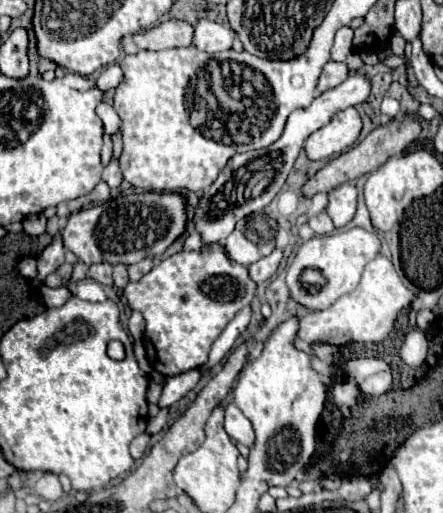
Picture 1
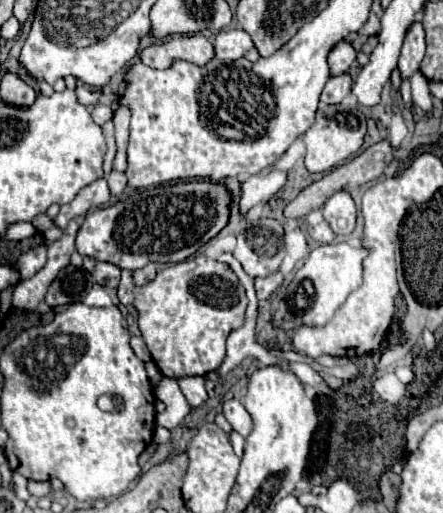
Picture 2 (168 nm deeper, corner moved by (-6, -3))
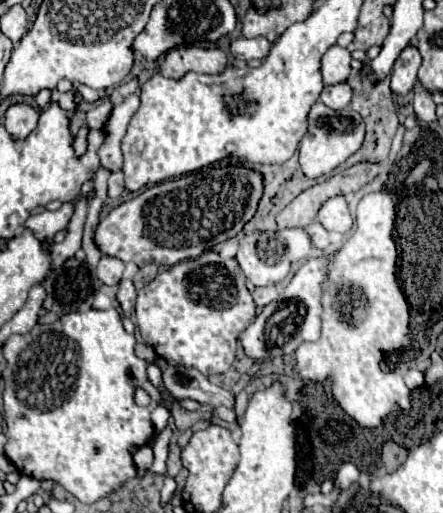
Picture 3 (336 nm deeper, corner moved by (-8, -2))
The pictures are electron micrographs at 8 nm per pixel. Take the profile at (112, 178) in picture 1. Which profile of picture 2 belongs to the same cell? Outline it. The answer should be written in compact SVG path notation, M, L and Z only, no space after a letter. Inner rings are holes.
M112 171L112 173L106 177L106 181L108 181L108 187L110 187L110 193L112 193L112 195L120 195L120 193L124 191L126 183L128 183L126 175L124 175L124 173L118 173L118 171Z

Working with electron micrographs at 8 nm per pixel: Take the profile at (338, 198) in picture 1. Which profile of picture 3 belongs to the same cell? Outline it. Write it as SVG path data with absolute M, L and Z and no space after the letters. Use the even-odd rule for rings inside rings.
M336 196L324 202L324 206L318 212L318 222L330 232L346 234L352 228L352 216L346 200L342 196Z

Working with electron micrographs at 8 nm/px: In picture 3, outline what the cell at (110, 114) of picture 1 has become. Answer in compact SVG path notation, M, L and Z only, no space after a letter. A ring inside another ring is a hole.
M104 100L102 104L94 106L94 108L86 114L86 118L88 118L88 120L86 120L86 124L88 124L88 128L102 128L102 126L104 126L104 122L108 120L110 110L112 110L110 100Z

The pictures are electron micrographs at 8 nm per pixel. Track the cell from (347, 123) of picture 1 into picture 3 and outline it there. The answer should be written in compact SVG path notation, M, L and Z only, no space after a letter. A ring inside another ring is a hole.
M316 102L308 114L308 132L300 140L300 168L308 178L320 178L344 164L364 140L364 120L358 112L344 108L332 110L322 102Z

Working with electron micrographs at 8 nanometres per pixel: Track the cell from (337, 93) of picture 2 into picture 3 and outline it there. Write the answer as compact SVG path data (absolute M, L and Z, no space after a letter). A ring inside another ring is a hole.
M346 82L334 84L334 86L324 86L324 90L320 94L320 102L324 102L332 110L346 108L350 104L350 98L352 98L352 88Z

